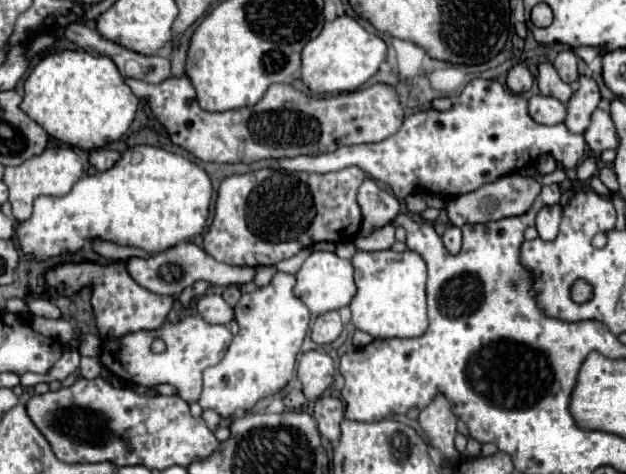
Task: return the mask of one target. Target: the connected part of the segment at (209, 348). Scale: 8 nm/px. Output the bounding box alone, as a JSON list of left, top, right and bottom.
[99,316,233,404]

